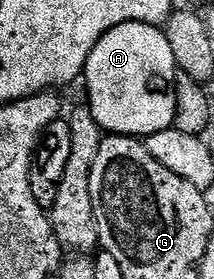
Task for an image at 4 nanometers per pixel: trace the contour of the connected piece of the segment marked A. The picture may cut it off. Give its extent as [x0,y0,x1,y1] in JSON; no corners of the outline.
[84,23,179,137]

